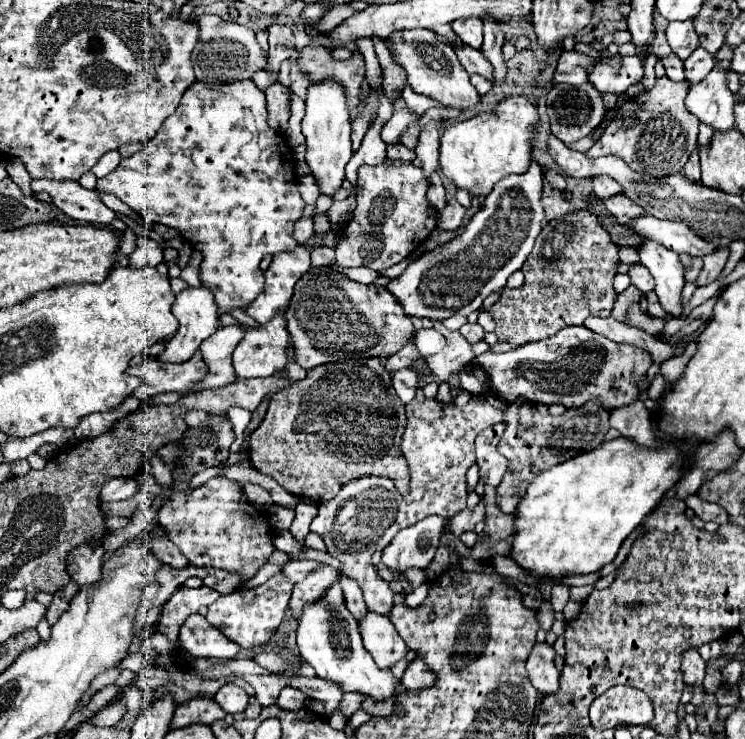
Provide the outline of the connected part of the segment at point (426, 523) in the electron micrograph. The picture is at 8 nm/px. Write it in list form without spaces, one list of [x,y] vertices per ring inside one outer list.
[[[427,516],[409,528],[403,528],[391,544],[383,550],[383,564],[393,570],[407,570],[411,566],[427,568],[439,546],[441,530],[447,520],[443,516]]]

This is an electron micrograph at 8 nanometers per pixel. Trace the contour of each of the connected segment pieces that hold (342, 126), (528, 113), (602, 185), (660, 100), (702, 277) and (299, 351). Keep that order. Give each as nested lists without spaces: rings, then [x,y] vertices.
[[[327,78],[317,84],[309,84],[305,102],[307,102],[307,112],[301,122],[303,134],[305,134],[305,144],[309,148],[305,160],[311,168],[311,174],[317,178],[317,184],[321,186],[321,194],[333,196],[333,192],[341,186],[341,182],[345,178],[345,166],[347,166],[349,158],[353,156],[347,92],[341,82]]]
[[[525,96],[505,98],[497,110],[443,128],[439,174],[475,198],[485,198],[509,174],[521,174],[531,162],[531,128],[539,122],[535,106]]]
[[[595,176],[591,178],[591,182],[593,182],[593,192],[597,198],[607,198],[617,192],[623,192],[623,188],[611,176]]]
[[[667,76],[657,78],[657,84],[641,92],[639,96],[627,100],[623,106],[611,110],[611,120],[605,126],[599,140],[589,148],[587,156],[599,158],[607,154],[621,156],[635,172],[643,172],[649,178],[663,178],[681,172],[691,152],[697,148],[699,120],[695,114],[687,112],[685,96],[689,84],[677,84]]]
[[[721,248],[721,250],[715,250],[713,254],[707,254],[703,258],[703,272],[697,278],[697,284],[705,286],[705,284],[717,280],[719,274],[721,274],[721,270],[725,268],[727,258],[729,258],[729,248]]]
[[[331,266],[311,268],[303,278],[299,278],[291,304],[285,312],[285,320],[295,344],[297,364],[301,364],[305,370],[347,358],[331,356],[337,350],[343,350],[345,354],[363,352],[363,358],[387,358],[399,352],[415,334],[411,318],[405,316],[403,306],[399,306],[399,300],[385,286],[359,284],[339,274]]]

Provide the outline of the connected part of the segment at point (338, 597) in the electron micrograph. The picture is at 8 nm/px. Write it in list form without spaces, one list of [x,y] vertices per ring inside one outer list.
[[[339,584],[329,586],[327,594],[317,602],[307,602],[297,618],[297,648],[301,658],[309,662],[317,676],[341,684],[345,692],[361,692],[375,700],[385,700],[395,694],[397,684],[391,670],[379,670],[371,654],[363,646],[359,622],[345,606],[343,590]]]

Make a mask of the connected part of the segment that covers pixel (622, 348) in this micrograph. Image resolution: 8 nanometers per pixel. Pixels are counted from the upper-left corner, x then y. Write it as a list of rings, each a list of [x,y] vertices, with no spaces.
[[[567,326],[549,340],[527,342],[515,350],[497,354],[497,352],[483,352],[481,356],[471,360],[473,366],[485,370],[491,388],[507,402],[513,404],[517,398],[527,398],[535,404],[563,404],[565,408],[579,408],[585,402],[599,402],[603,408],[617,408],[621,404],[633,404],[639,398],[639,382],[645,378],[649,366],[653,364],[651,356],[641,348],[629,344],[615,344],[605,336],[595,332],[587,332],[585,326]]]

